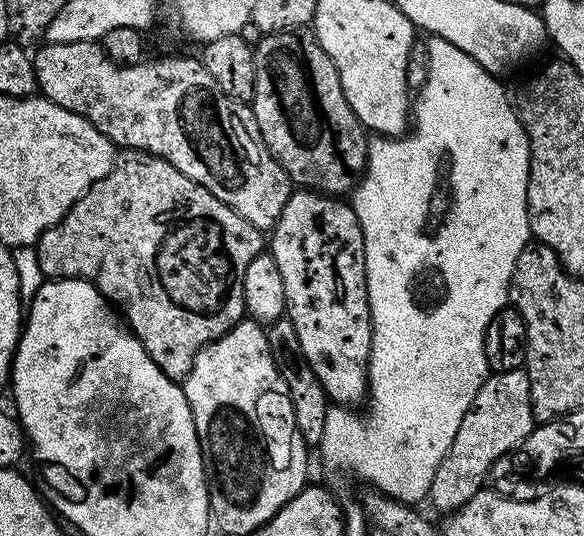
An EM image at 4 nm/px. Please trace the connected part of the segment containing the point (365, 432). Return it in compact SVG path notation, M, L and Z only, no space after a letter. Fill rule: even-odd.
M434 37L428 38L426 44L429 53L429 75L425 85L413 99L413 126L409 133L402 137L375 137L368 142L367 167L356 182L349 199L359 218L365 249L367 296L371 310L371 356L367 358L367 390L369 403L371 399L371 412L368 413L367 420L363 420L346 406L328 406L321 444L324 457L333 466L364 479L368 488L408 505L419 505L422 499L424 502L430 496L431 482L437 473L437 465L441 465L441 461L449 453L453 437L457 437L457 429L461 426L461 417L465 417L469 405L473 405L473 397L477 397L477 389L481 389L481 385L487 380L489 368L483 352L485 329L497 312L508 306L513 265L517 265L517 257L521 257L521 253L533 239L531 222L527 216L531 150L512 100L509 95L507 99L502 85L495 80L498 78L481 65L477 65L477 61L469 57L469 53L461 53L457 45L449 45L449 41Z

